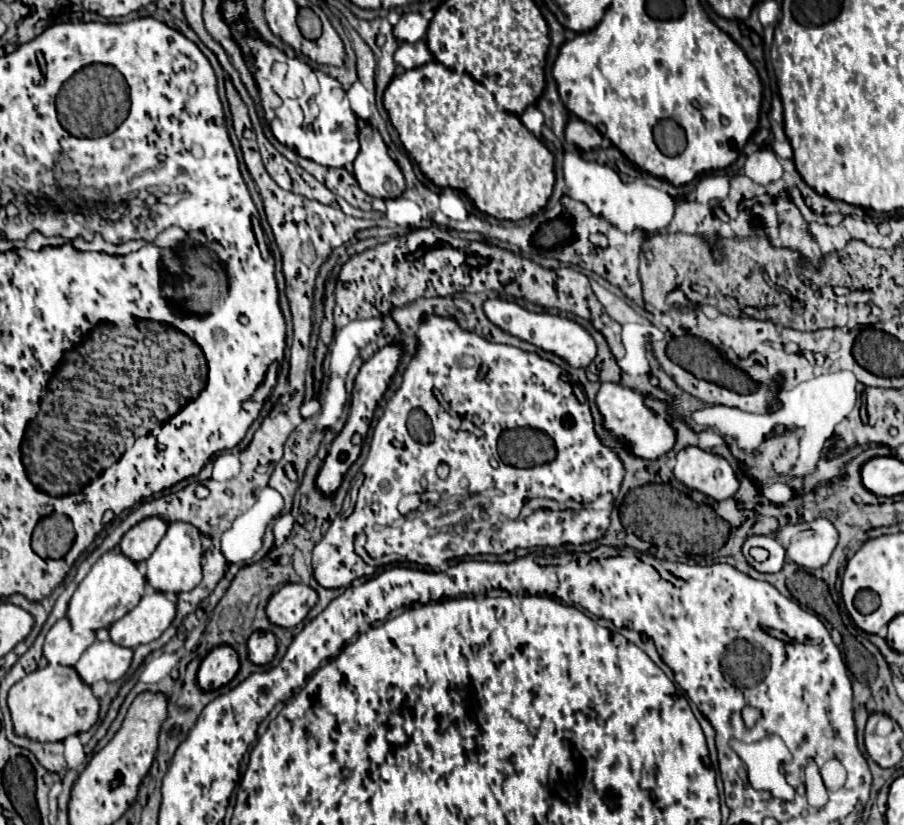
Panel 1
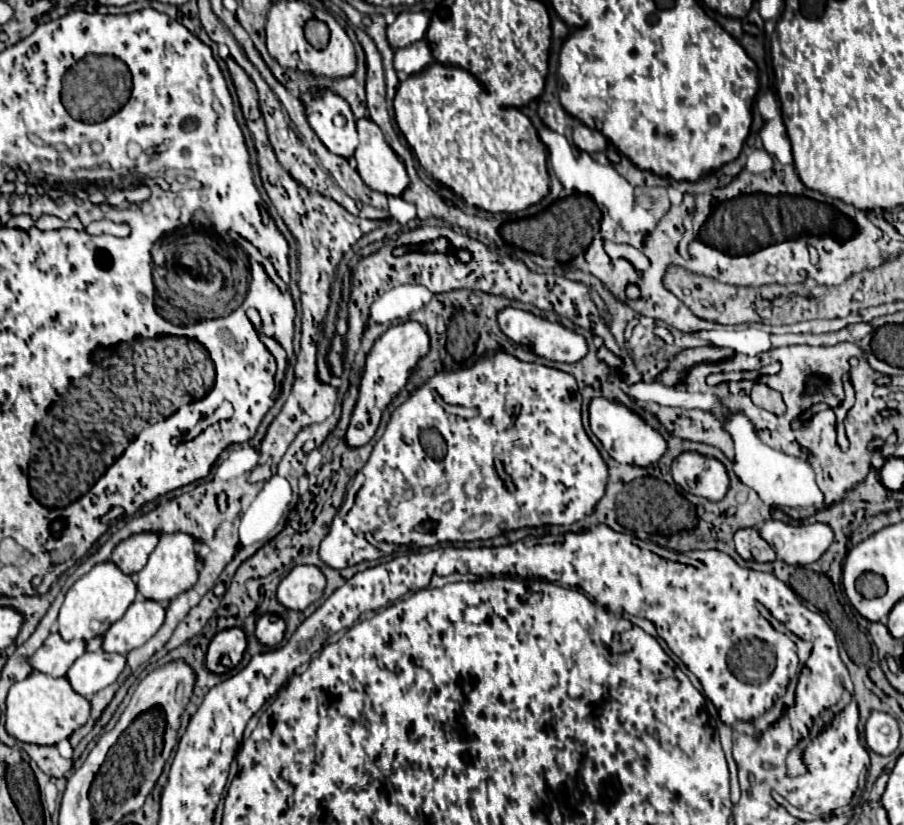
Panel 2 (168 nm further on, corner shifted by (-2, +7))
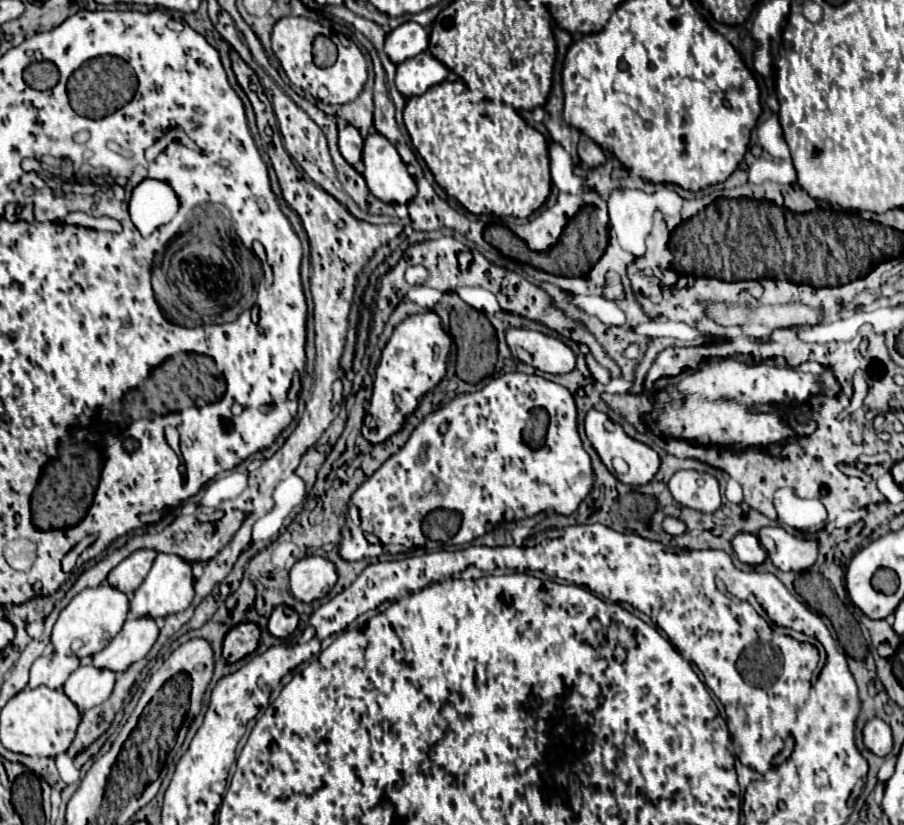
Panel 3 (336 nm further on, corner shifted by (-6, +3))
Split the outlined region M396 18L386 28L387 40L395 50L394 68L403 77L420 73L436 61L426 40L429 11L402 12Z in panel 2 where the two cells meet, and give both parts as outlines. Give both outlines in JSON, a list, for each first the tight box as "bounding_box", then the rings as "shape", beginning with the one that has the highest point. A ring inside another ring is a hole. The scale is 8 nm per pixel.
[{"bounding_box":[386,11,430,50],"shape":[[[429,11],[399,13],[392,25],[386,28],[387,40],[393,50],[406,47],[426,38],[430,23]]]},{"bounding_box":[394,38,436,77],"shape":[[[426,38],[412,45],[395,49],[394,68],[403,77],[420,73],[434,61],[436,59],[433,58],[432,49],[429,48]]]}]

